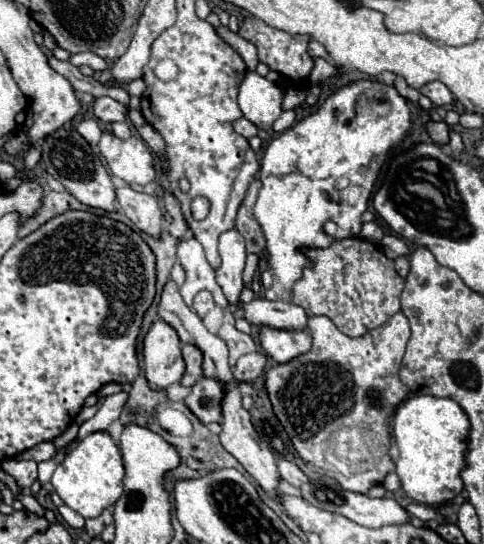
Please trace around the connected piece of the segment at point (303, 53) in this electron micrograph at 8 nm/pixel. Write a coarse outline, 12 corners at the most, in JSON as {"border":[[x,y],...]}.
{"border":[[247,18],[239,34],[259,62],[303,84],[313,68],[309,36]]}

